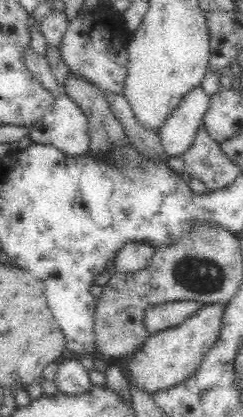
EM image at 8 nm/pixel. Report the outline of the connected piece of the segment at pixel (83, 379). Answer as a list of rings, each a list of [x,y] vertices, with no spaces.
[[[67,359],[58,365],[54,382],[59,393],[67,396],[81,396],[92,385],[89,372],[79,359]]]

